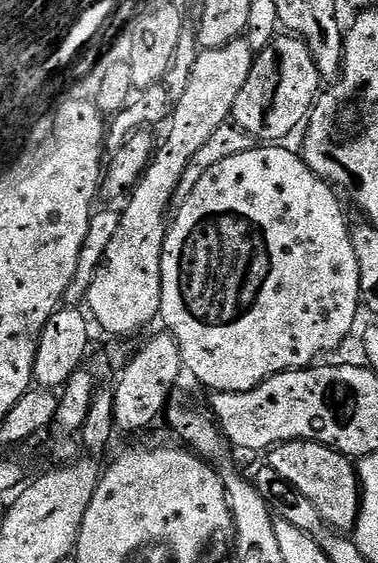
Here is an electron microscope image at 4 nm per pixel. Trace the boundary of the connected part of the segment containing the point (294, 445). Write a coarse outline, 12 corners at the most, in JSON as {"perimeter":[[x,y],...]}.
{"perimeter":[[282,442],[266,463],[316,503],[327,526],[353,530],[357,466],[326,445]]}

